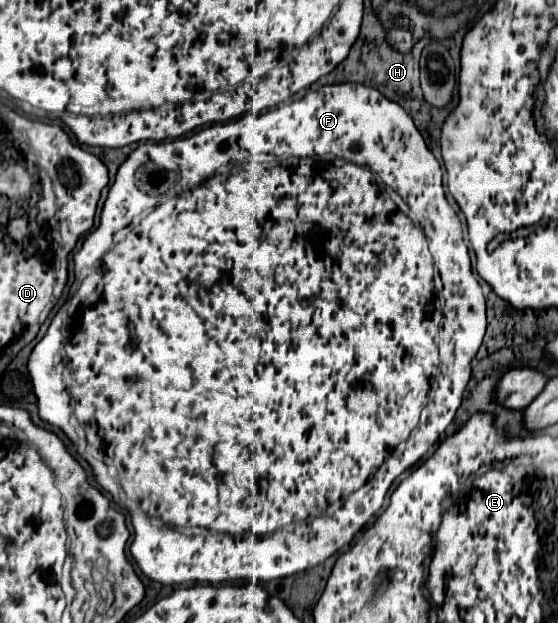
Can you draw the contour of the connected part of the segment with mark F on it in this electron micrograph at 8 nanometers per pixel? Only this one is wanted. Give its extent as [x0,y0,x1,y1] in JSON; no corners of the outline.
[27,82,487,584]

